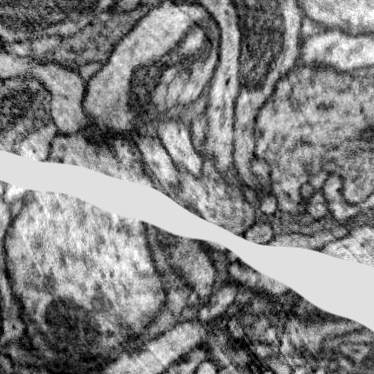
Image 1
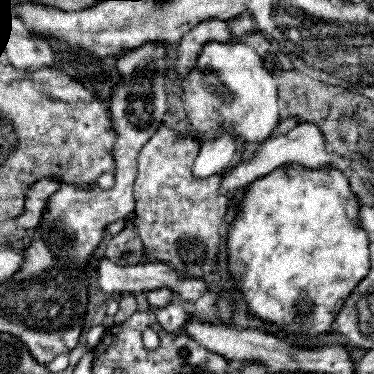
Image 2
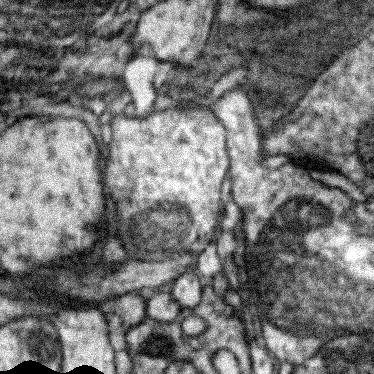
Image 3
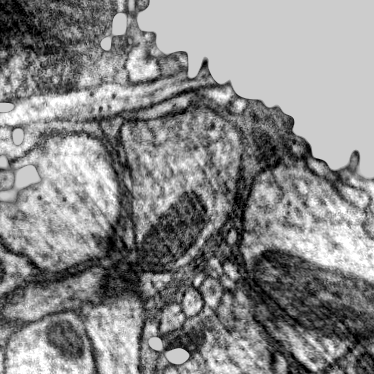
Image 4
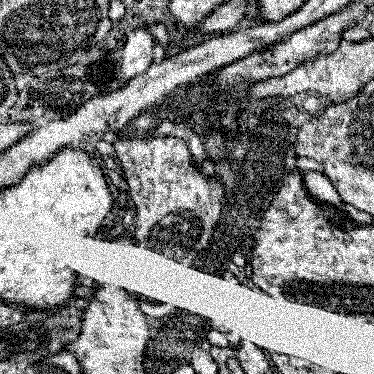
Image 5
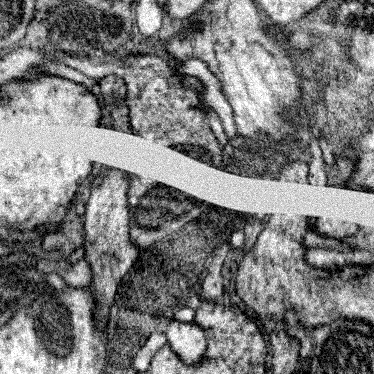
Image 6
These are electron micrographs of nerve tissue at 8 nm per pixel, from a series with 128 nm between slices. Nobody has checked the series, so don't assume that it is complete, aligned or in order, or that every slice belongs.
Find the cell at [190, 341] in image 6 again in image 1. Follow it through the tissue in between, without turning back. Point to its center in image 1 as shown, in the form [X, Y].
[186, 256]

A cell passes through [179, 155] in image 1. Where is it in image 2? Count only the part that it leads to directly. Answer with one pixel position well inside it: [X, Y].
[215, 155]

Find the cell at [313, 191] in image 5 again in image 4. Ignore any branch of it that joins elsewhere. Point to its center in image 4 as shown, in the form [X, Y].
[316, 164]

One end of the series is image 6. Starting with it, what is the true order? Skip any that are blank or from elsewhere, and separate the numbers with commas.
6, 5, 4, 3, 2, 1

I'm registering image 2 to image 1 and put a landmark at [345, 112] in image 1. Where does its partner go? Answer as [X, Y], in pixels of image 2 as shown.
[46, 126]

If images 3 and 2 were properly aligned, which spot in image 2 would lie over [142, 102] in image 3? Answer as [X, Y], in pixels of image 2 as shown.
[227, 137]

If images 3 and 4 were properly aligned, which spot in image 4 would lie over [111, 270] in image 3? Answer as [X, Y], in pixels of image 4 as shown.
[137, 281]

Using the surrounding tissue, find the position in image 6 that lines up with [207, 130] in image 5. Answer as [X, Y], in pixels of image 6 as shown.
[211, 80]

